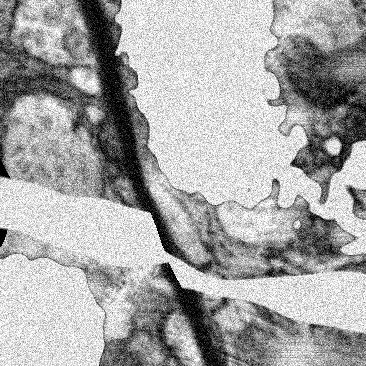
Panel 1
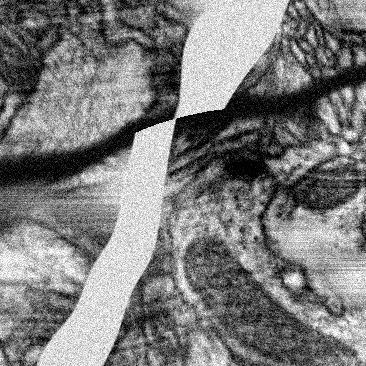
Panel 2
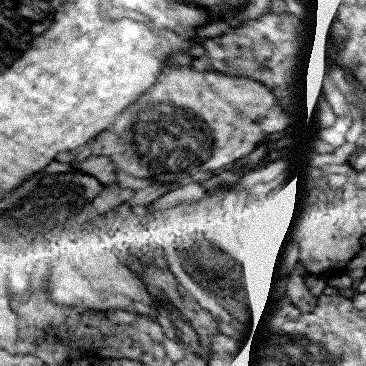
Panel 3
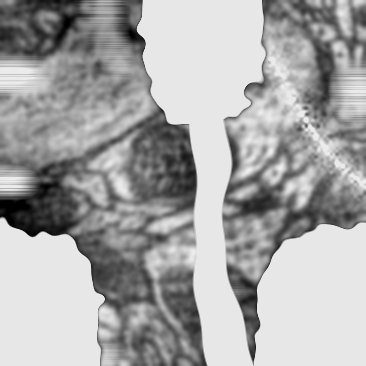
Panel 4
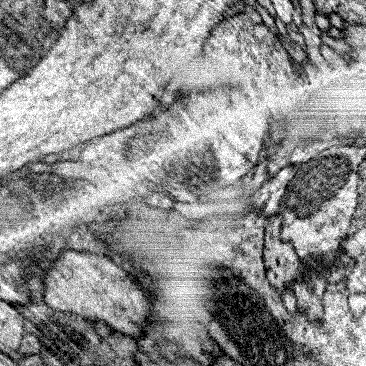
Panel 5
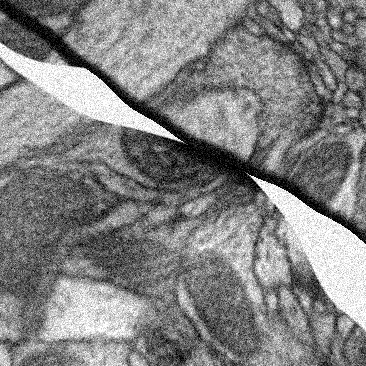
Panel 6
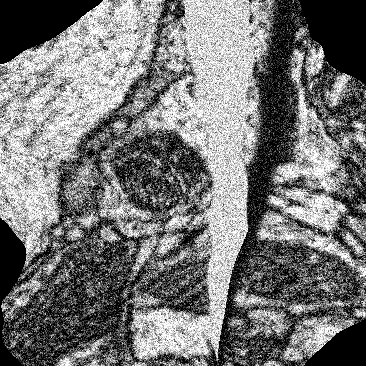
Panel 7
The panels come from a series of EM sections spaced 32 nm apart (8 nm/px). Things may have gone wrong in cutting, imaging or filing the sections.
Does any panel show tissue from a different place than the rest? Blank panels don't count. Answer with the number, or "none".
1

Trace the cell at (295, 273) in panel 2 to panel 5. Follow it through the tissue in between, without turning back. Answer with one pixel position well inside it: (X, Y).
(289, 298)

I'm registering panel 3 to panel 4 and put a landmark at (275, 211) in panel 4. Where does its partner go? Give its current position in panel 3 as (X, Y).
(232, 200)

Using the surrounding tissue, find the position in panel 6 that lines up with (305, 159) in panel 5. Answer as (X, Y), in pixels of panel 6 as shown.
(304, 151)

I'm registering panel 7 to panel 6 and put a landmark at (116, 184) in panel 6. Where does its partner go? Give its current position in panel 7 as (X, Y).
(131, 231)

